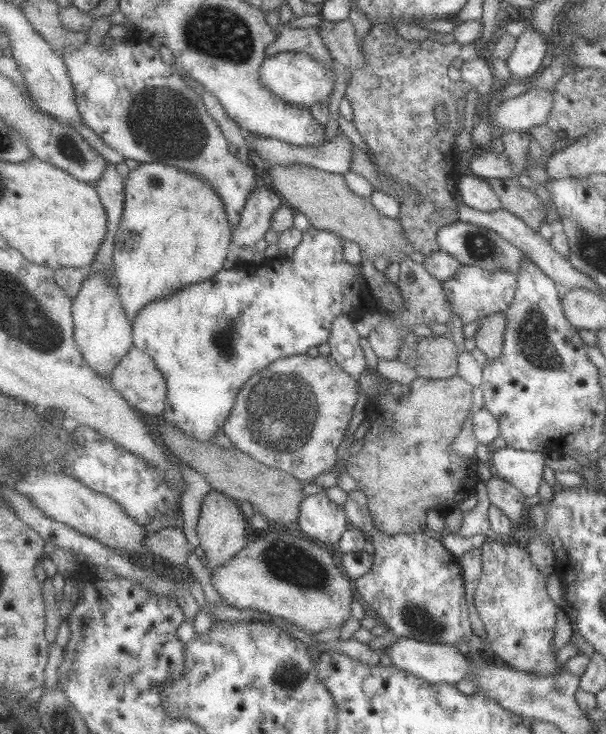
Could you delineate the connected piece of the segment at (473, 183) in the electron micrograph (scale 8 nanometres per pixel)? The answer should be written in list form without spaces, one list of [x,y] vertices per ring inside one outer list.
[[[476,174],[458,176],[457,189],[461,201],[483,212],[500,211],[503,201],[489,180]]]

